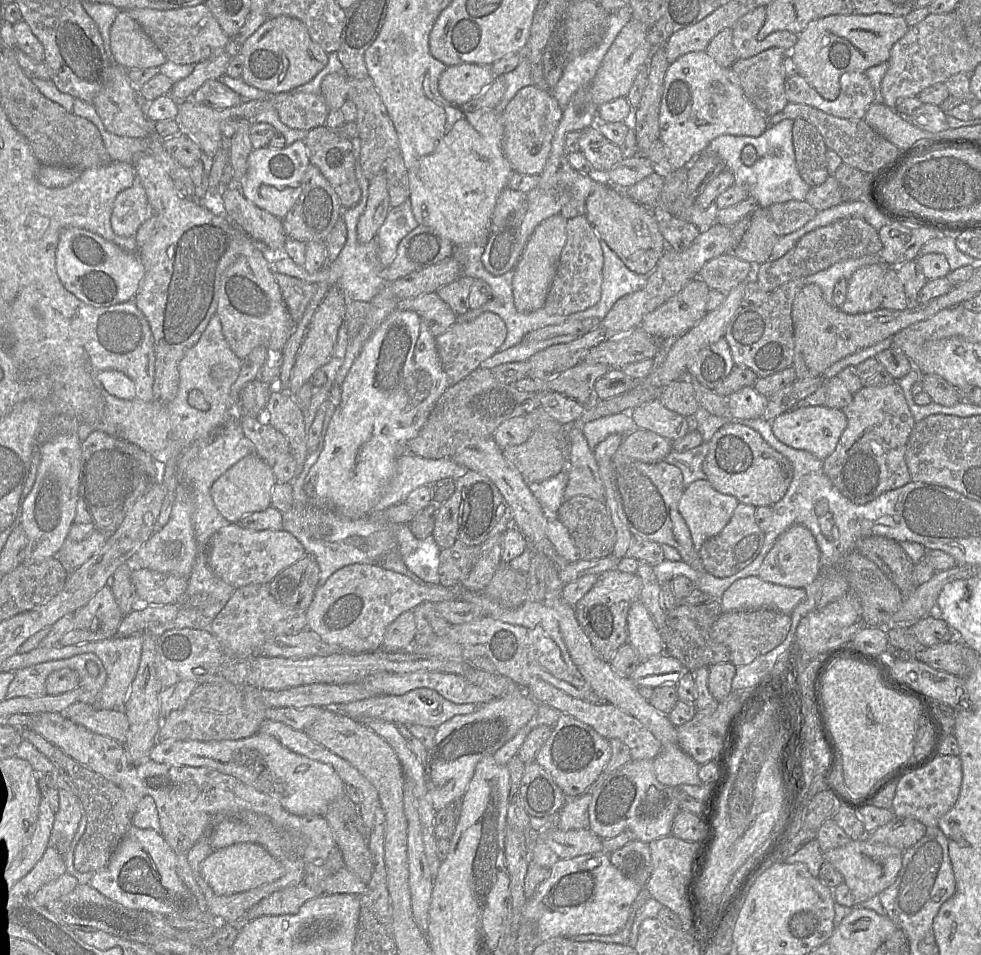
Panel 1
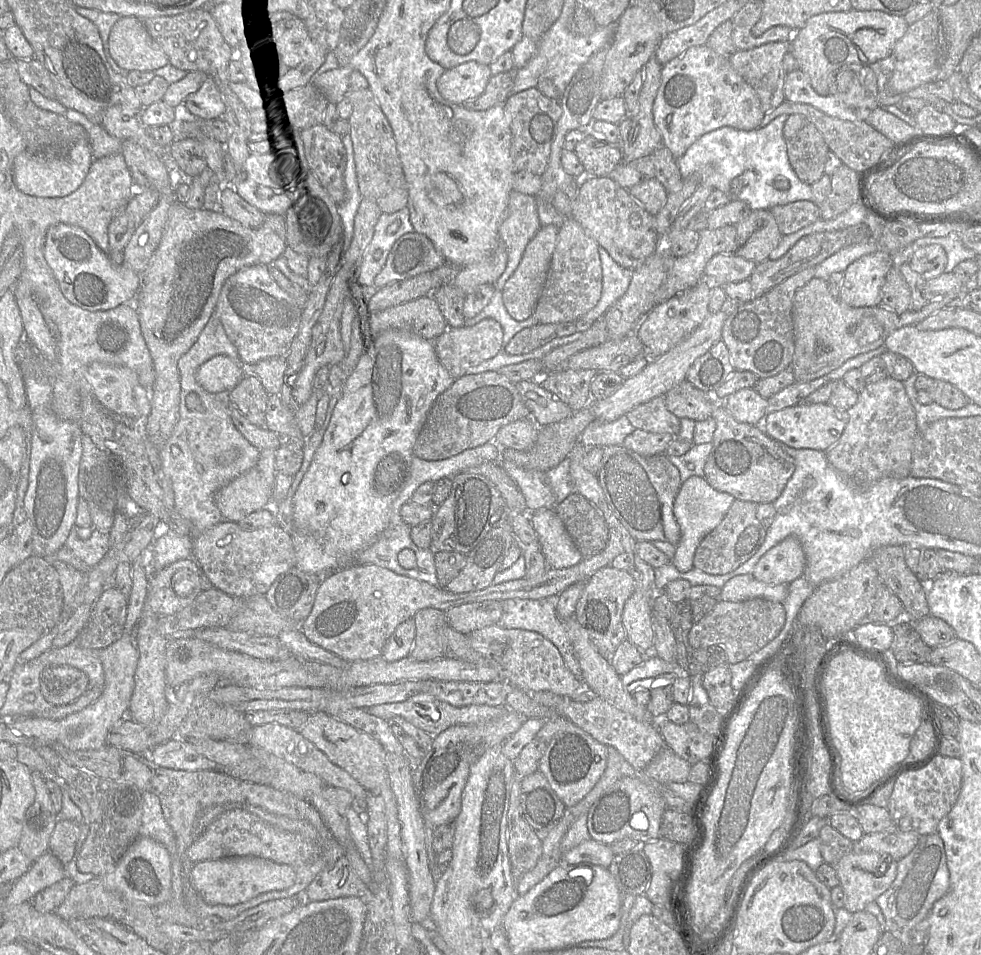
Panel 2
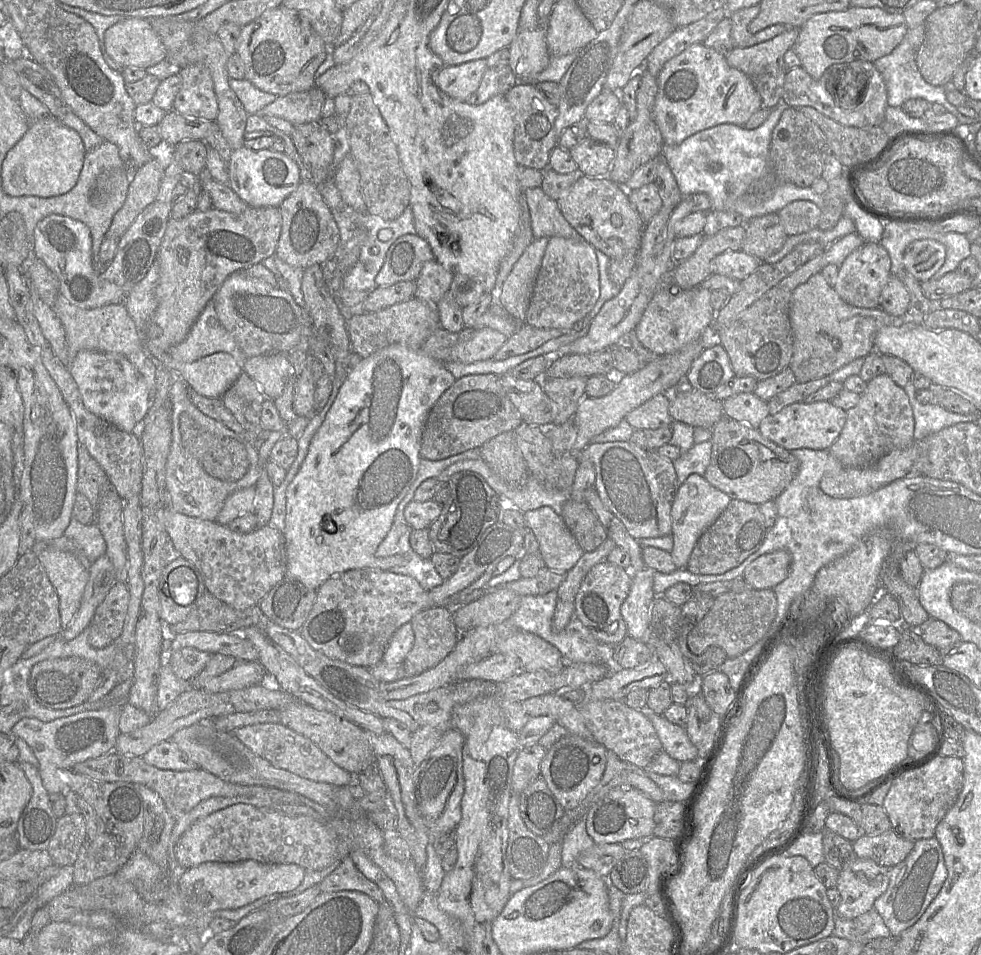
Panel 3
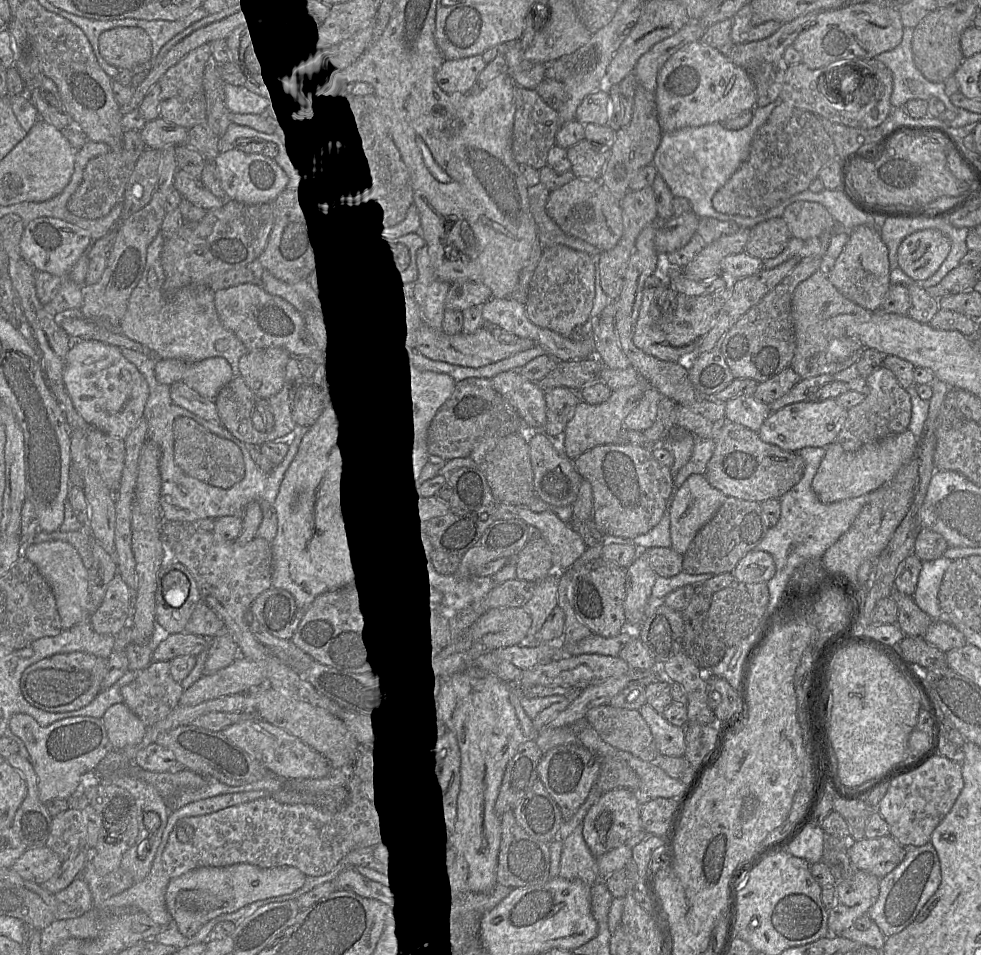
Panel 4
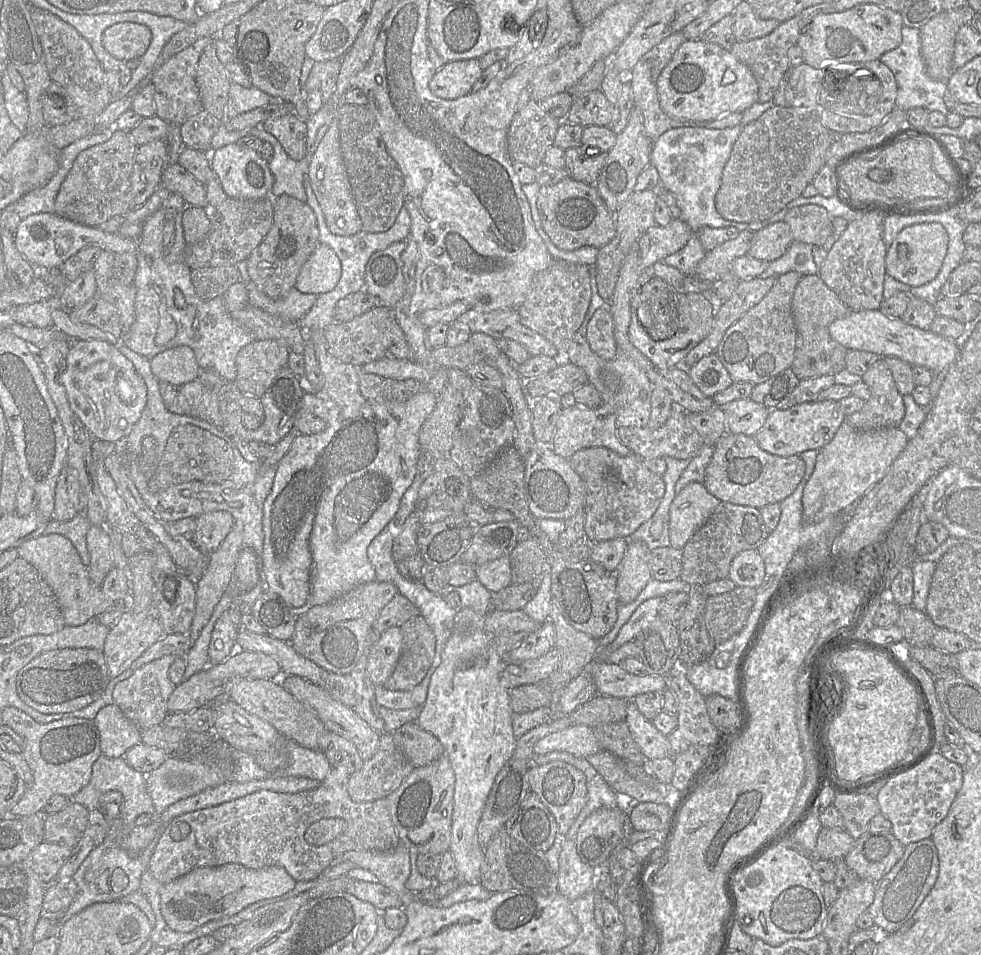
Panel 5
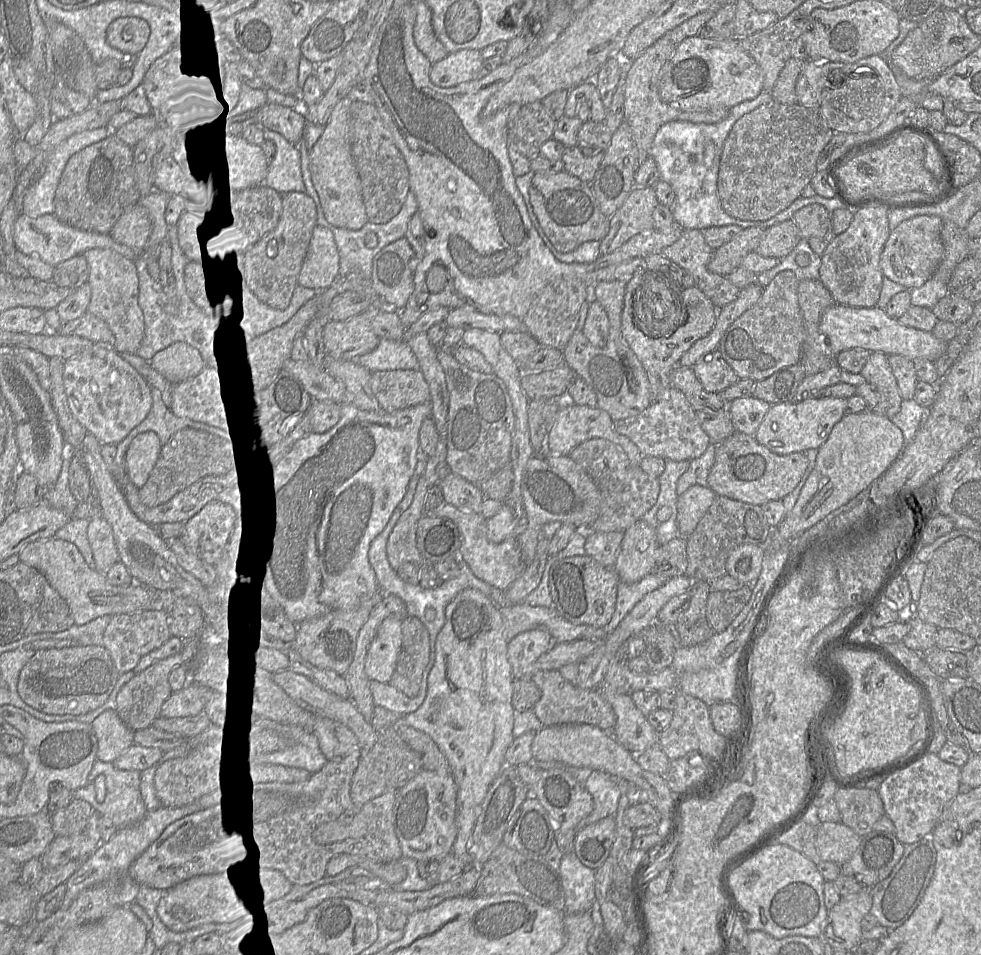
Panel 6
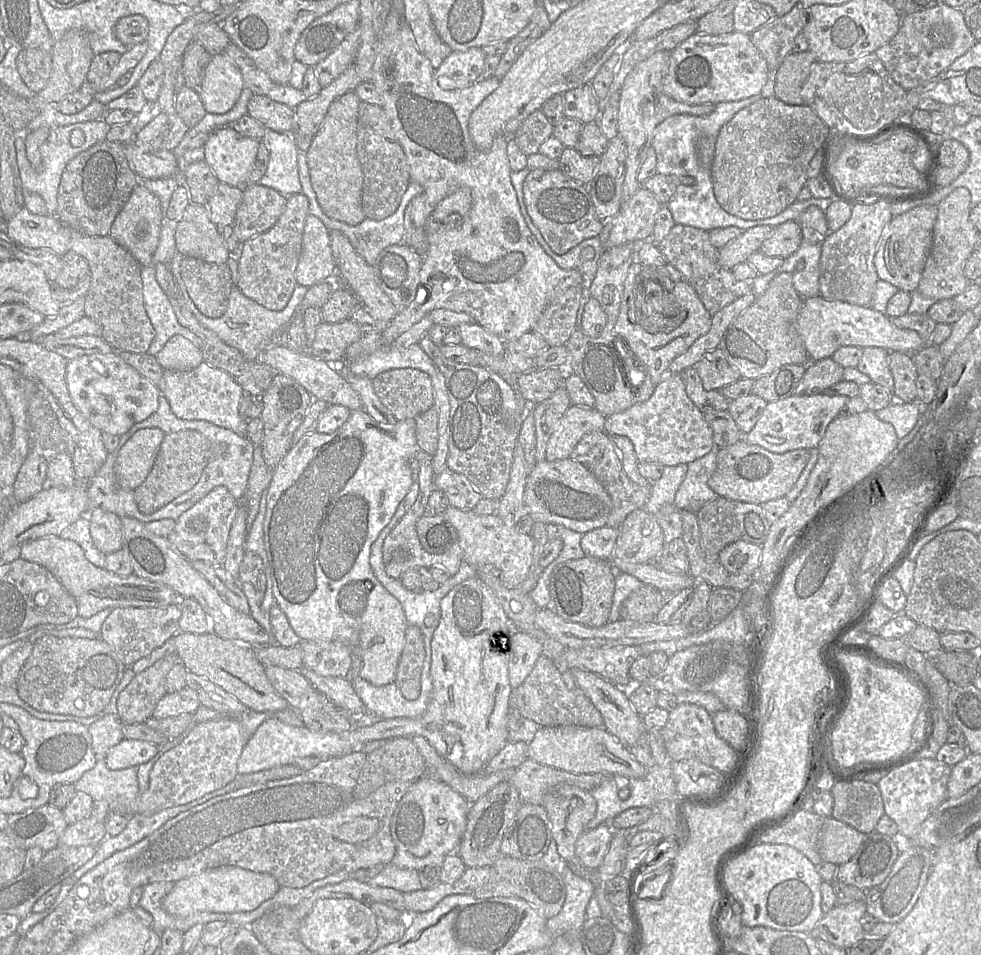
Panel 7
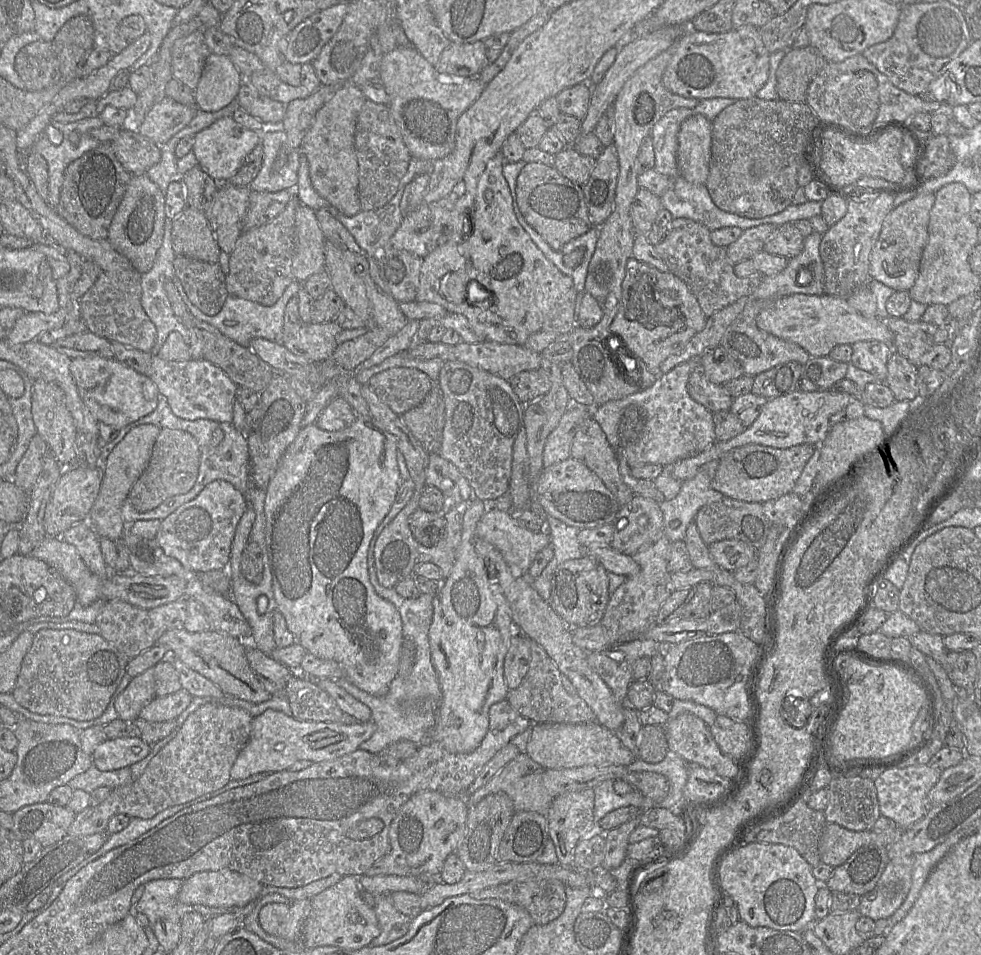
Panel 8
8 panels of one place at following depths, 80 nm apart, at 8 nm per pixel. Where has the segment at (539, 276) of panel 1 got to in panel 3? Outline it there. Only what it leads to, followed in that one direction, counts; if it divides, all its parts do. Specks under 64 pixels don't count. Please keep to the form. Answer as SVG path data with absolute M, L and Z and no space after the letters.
M549 238L534 239L506 278L500 292L500 304L518 322L525 322L535 281Z

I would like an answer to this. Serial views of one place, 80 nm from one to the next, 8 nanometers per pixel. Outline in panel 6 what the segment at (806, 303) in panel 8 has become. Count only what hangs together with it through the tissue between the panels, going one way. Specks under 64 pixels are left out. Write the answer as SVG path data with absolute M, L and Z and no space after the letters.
M834 304L823 313L819 330L826 337L834 355L847 349L863 348L870 352L882 352L887 356L901 355L910 360L925 358L936 361L946 352L948 346L948 342L938 339L932 332L905 326L876 306L850 307Z

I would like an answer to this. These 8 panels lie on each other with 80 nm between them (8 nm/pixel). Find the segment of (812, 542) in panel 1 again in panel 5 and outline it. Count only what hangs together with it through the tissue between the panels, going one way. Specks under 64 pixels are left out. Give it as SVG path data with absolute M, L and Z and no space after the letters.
M757 549L744 550L732 560L729 578L739 587L757 588L765 576L765 563Z

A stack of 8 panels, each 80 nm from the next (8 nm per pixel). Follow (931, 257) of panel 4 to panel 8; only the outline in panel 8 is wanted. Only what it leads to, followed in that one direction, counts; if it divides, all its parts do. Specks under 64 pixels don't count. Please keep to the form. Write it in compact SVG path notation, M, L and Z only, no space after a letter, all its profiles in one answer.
M920 193L894 207L886 216L870 255L870 279L878 280L895 291L909 291L912 288L928 240L928 224L934 202L934 193Z

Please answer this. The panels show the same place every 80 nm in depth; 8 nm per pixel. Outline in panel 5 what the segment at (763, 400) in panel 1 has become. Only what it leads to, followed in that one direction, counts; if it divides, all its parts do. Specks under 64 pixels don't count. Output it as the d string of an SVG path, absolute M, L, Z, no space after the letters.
M751 398L733 400L723 407L727 432L755 436L763 427L770 409Z

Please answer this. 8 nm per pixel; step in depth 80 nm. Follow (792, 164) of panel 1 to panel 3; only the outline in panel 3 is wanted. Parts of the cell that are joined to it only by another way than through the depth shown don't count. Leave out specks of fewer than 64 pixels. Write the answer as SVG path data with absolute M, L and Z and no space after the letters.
M780 102L772 108L765 122L756 129L719 124L689 136L679 145L664 144L661 156L671 169L682 196L707 194L711 201L710 210L737 213L745 222L766 214L778 213L796 200L809 200L822 209L823 195L816 194L810 187L802 188L792 183L778 184L772 195L759 205L749 205L742 200L742 195L753 179L758 180L767 173L772 131L785 107L789 106Z

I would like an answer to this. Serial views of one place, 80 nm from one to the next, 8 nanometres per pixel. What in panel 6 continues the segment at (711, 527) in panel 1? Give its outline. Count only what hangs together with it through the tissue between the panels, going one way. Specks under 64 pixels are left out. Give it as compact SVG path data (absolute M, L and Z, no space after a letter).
M693 485L677 497L678 537L687 539L712 505L716 494L710 487Z

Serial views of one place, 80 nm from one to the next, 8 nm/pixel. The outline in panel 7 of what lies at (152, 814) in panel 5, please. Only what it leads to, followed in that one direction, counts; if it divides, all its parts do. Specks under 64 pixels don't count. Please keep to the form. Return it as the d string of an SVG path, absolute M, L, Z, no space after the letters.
M97 759L95 766L85 772L74 784L76 791L90 795L93 800L106 800L110 804L117 798L136 799L139 795L137 767L132 766L120 770L110 770L104 759Z

